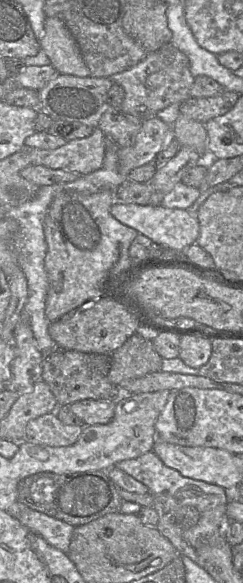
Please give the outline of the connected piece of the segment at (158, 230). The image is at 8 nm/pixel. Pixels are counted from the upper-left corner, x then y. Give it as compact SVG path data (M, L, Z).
M115 201L110 208L110 212L120 223L135 229L152 242L177 251L184 251L187 247L196 243L199 237L200 230L197 216L192 216L187 210L165 208L162 205L126 204Z

